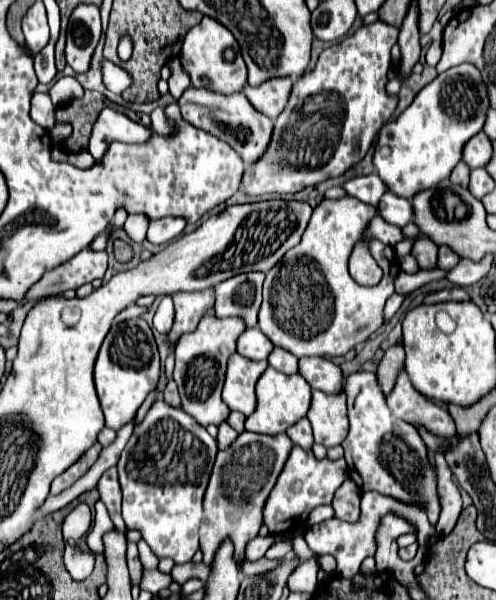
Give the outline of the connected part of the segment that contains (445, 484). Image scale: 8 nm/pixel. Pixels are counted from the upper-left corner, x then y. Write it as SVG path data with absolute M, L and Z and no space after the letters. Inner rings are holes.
M443 453L435 455L435 463L437 463L439 495L441 495L441 521L437 525L437 531L441 535L449 535L449 531L453 531L453 527L457 525L457 519L461 513L461 493L457 483L453 481L453 475L449 471L449 465Z

